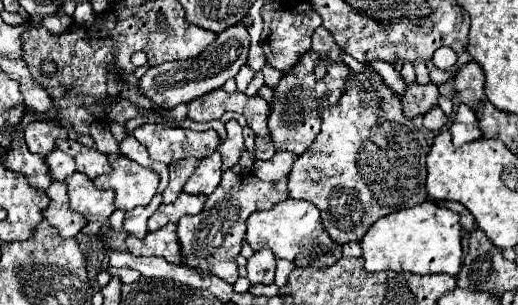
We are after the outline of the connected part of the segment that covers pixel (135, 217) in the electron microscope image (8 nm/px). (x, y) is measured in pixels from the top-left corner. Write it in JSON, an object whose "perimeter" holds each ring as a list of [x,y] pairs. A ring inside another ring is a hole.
{"perimeter":[[[156,194],[154,200],[146,206],[146,208],[136,208],[136,210],[130,210],[126,212],[126,218],[124,218],[124,232],[126,234],[132,234],[136,238],[144,238],[148,234],[146,230],[146,222],[148,218],[158,210],[158,206],[162,204],[162,194]]]}

